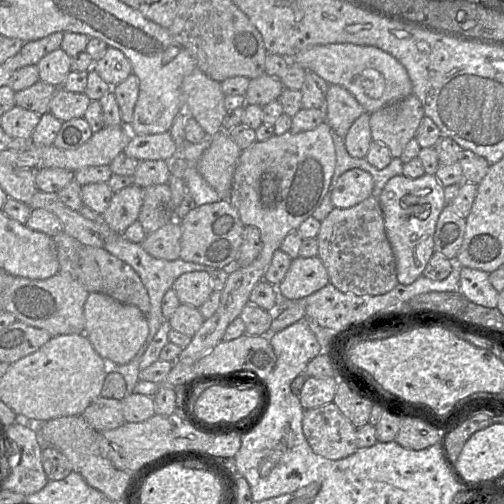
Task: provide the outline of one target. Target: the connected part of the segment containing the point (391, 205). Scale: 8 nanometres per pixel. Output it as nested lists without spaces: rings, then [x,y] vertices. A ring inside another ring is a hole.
[[[425,173],[416,179],[399,175],[386,183],[379,203],[384,216],[386,235],[396,260],[398,283],[410,285],[423,274],[434,254],[434,232],[440,213],[446,206],[444,187],[435,175]]]

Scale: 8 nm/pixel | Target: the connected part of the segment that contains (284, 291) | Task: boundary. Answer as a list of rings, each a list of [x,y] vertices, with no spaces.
[[[318,256],[293,259],[291,266],[277,286],[281,299],[299,300],[330,283],[327,269]]]

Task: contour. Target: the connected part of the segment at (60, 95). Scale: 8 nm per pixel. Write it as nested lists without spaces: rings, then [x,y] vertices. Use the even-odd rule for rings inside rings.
[[[59,87],[50,102],[49,112],[61,121],[69,121],[84,117],[90,102],[85,92],[71,92]]]

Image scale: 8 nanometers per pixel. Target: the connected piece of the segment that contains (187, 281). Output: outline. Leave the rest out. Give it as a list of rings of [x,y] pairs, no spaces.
[[[192,271],[182,274],[173,283],[172,289],[181,304],[198,309],[213,292],[211,276],[205,271]]]

